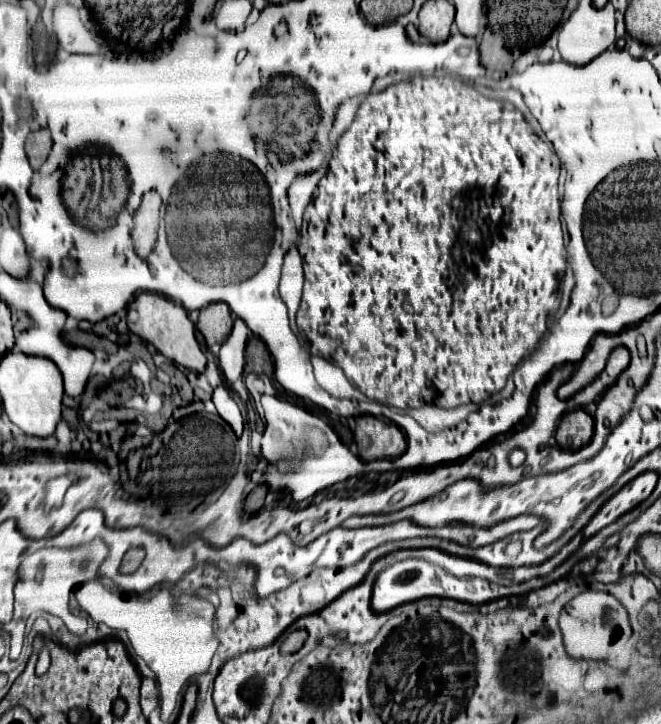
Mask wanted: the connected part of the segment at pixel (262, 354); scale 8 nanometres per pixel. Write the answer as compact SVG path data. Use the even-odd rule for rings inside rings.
M257 337L249 339L245 355L247 355L247 365L245 365L247 373L261 375L261 373L265 373L265 369L263 369L265 363L271 363L271 355L269 355L265 343L261 339L257 339Z

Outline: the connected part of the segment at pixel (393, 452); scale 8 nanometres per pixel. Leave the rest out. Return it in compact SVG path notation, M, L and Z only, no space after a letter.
M371 415L357 417L355 439L359 445L359 457L363 461L399 457L407 447L405 435L395 423L385 423Z

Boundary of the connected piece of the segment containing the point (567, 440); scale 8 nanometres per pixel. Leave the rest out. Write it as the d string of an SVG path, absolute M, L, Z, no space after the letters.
M583 409L565 413L555 433L557 445L565 451L581 449L583 445L587 445L587 441L591 441L591 437L593 437L593 419Z

